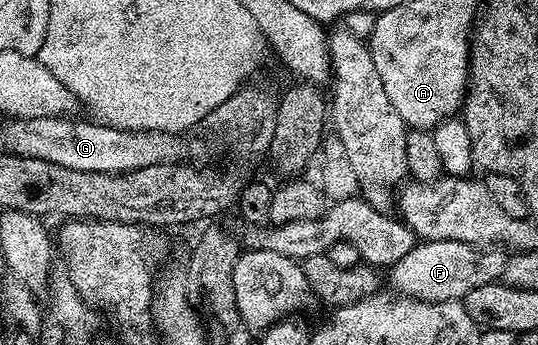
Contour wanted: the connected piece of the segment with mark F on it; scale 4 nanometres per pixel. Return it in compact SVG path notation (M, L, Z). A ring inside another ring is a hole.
M420 241L387 270L393 294L419 301L460 301L474 287L499 282L504 275L506 253L500 247L477 247L457 241Z

